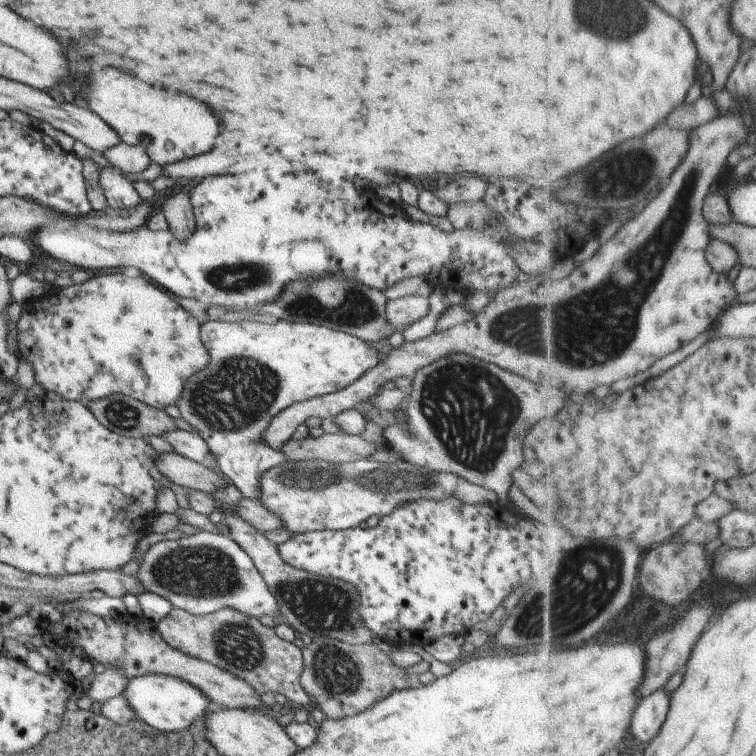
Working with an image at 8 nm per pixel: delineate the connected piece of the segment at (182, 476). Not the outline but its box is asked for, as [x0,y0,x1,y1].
[153,452,227,494]

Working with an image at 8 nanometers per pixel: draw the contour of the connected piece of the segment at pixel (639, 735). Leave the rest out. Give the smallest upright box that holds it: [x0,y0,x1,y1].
[630,688,671,744]

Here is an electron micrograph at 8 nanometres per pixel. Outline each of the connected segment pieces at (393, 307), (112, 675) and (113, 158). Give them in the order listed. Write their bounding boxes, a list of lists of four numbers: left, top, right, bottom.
[[383,295,429,331],[83,668,127,702],[102,142,150,174]]

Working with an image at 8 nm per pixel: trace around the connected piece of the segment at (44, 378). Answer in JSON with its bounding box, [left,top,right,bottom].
[14,272,209,410]

